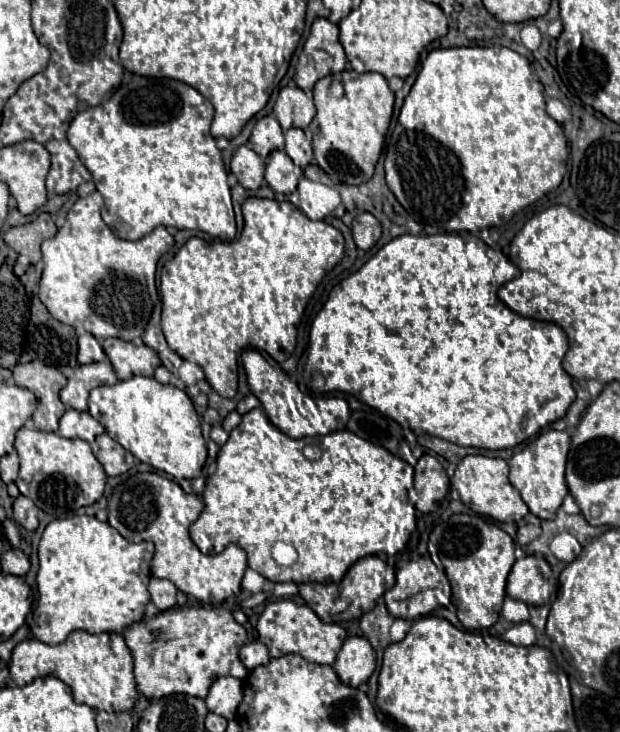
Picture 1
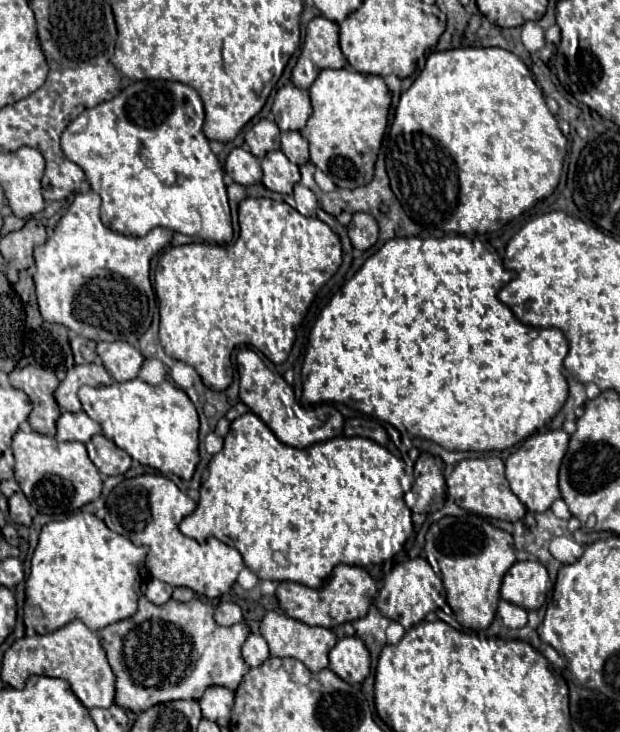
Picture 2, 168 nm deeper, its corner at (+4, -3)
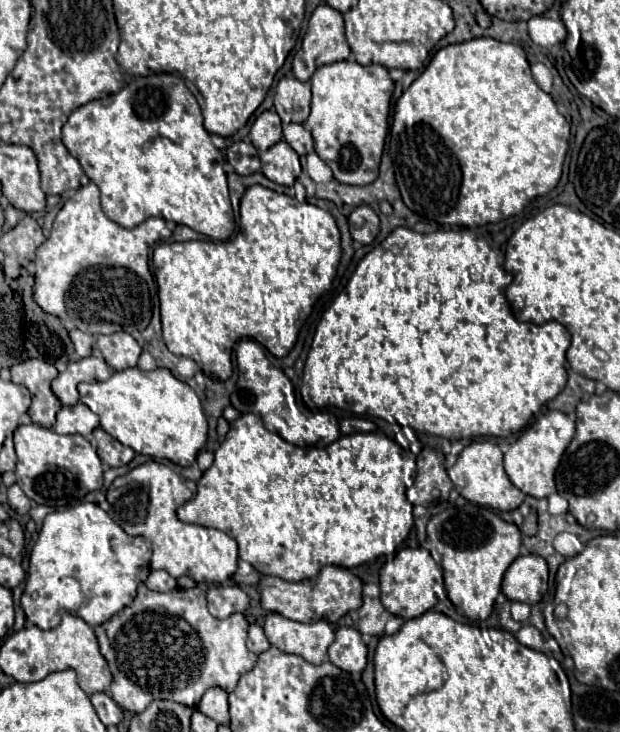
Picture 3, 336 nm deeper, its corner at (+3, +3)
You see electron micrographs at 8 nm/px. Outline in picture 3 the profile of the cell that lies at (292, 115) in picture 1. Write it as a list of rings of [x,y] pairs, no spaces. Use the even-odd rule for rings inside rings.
[[[282,77],[274,95],[274,107],[282,123],[304,123],[310,115],[311,97],[310,82]]]

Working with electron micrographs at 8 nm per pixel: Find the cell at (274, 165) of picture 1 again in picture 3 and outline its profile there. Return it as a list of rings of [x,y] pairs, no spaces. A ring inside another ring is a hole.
[[[278,141],[268,151],[262,151],[260,159],[262,159],[262,173],[270,181],[288,187],[294,185],[300,173],[300,159],[296,151],[290,151],[290,145],[286,141]]]

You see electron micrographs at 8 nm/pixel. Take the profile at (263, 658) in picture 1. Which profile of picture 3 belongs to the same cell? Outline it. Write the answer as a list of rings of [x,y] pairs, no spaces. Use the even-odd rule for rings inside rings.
[[[250,625],[250,629],[248,629],[248,649],[252,651],[252,653],[264,653],[268,647],[270,647],[270,643],[268,643],[268,639],[266,639],[266,635],[264,635],[264,629],[260,627],[260,625]]]

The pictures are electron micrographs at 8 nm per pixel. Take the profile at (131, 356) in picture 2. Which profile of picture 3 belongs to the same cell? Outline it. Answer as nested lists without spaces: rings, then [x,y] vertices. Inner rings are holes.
[[[114,333],[114,335],[98,335],[96,347],[102,353],[104,361],[114,371],[124,371],[128,367],[136,367],[138,357],[142,353],[136,339],[128,333]]]

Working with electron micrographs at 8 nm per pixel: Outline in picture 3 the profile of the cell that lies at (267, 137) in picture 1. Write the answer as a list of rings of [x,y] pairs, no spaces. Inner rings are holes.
[[[264,111],[262,115],[258,115],[254,125],[250,127],[250,139],[258,151],[266,151],[276,145],[282,139],[280,117],[274,111]]]

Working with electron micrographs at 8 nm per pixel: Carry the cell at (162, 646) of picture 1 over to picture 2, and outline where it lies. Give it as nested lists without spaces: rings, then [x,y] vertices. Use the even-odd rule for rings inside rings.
[[[145,595],[139,597],[139,609],[133,617],[113,623],[99,631],[101,645],[107,653],[109,665],[115,673],[115,703],[133,713],[141,713],[157,703],[177,701],[177,699],[201,699],[207,687],[219,685],[231,691],[237,689],[243,675],[249,671],[241,657],[241,647],[251,633],[241,621],[231,627],[221,627],[213,619],[213,605],[203,599],[191,599],[187,603],[169,599],[165,605],[153,605]]]

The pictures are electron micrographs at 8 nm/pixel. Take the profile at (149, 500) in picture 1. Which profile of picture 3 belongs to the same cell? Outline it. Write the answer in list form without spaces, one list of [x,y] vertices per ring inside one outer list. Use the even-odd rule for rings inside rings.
[[[148,461],[144,465],[138,465],[130,473],[116,477],[106,495],[110,503],[108,515],[128,535],[140,535],[152,543],[152,569],[166,569],[176,579],[188,575],[196,583],[214,585],[228,581],[236,573],[238,545],[228,533],[212,527],[188,525],[176,517],[176,509],[190,501],[194,493],[164,463]]]

